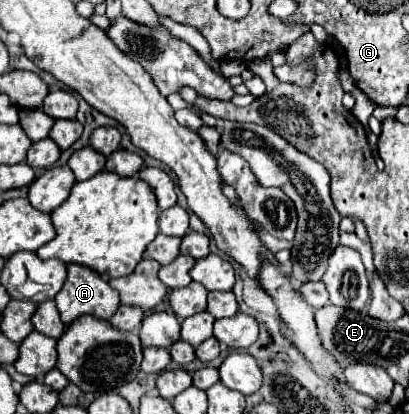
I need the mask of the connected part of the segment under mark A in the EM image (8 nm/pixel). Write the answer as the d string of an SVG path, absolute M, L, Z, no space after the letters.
M68 264L68 278L54 300L64 324L70 324L82 314L110 320L120 306L118 292L96 272L80 264Z

